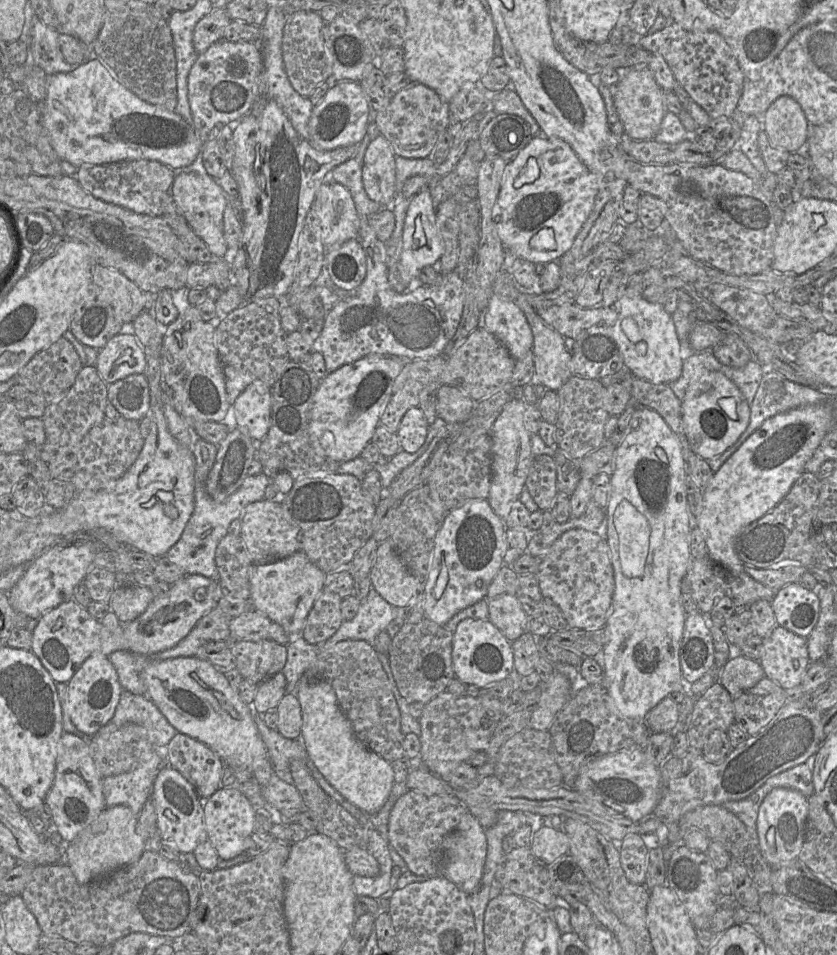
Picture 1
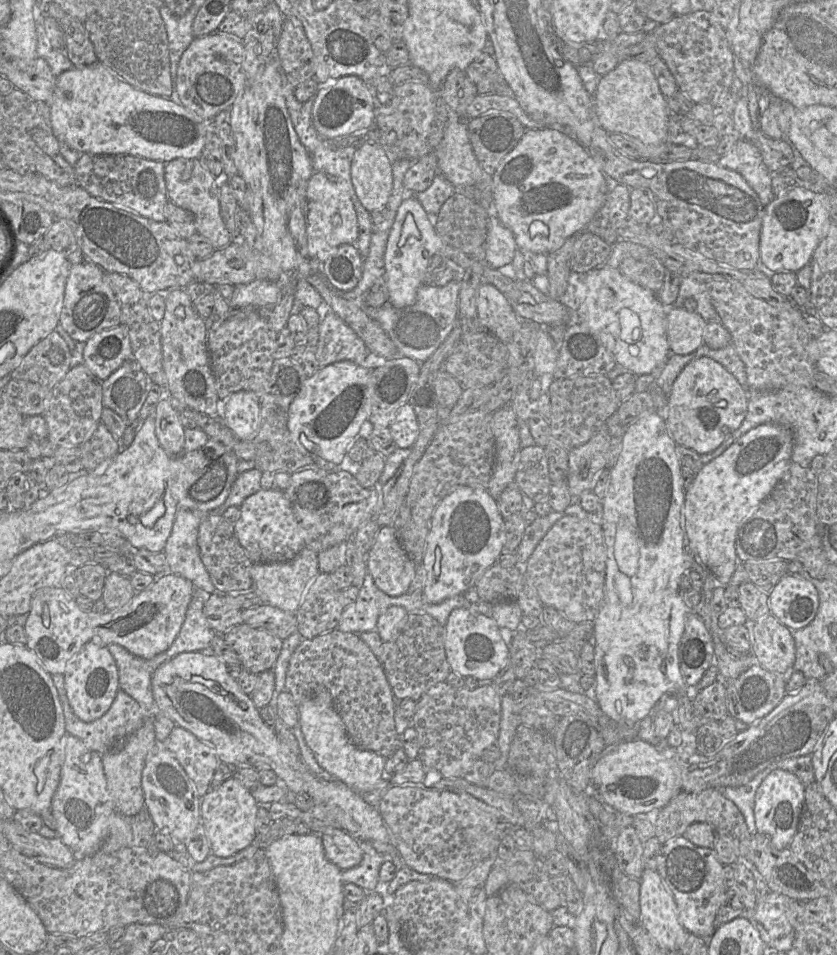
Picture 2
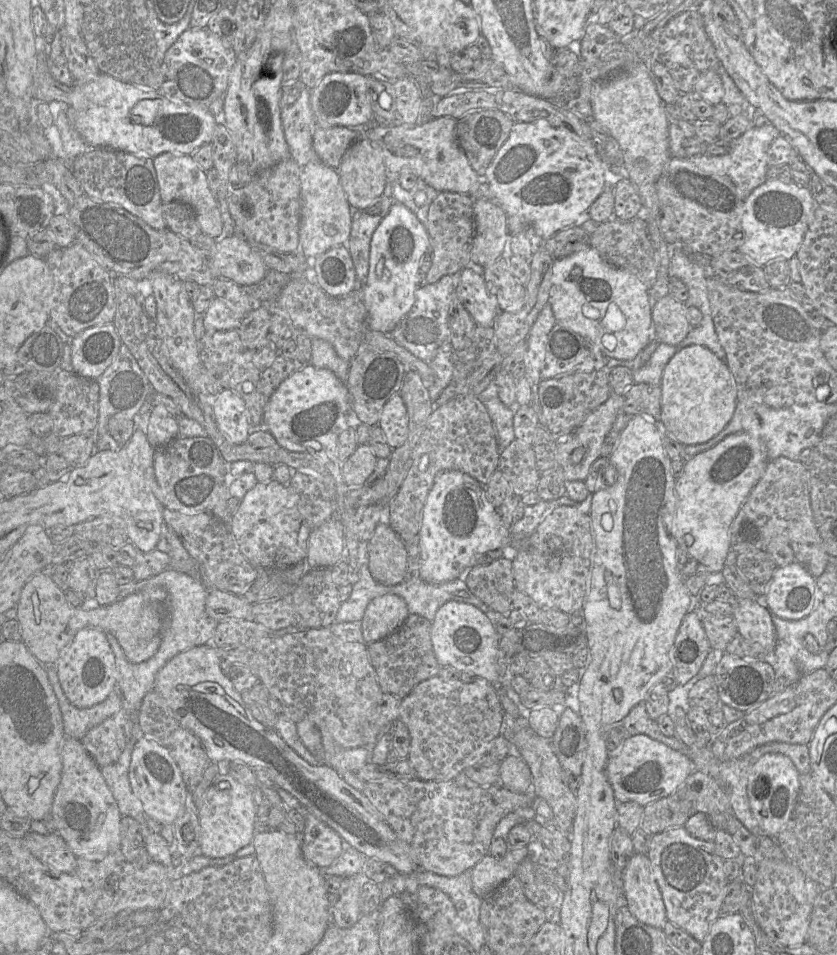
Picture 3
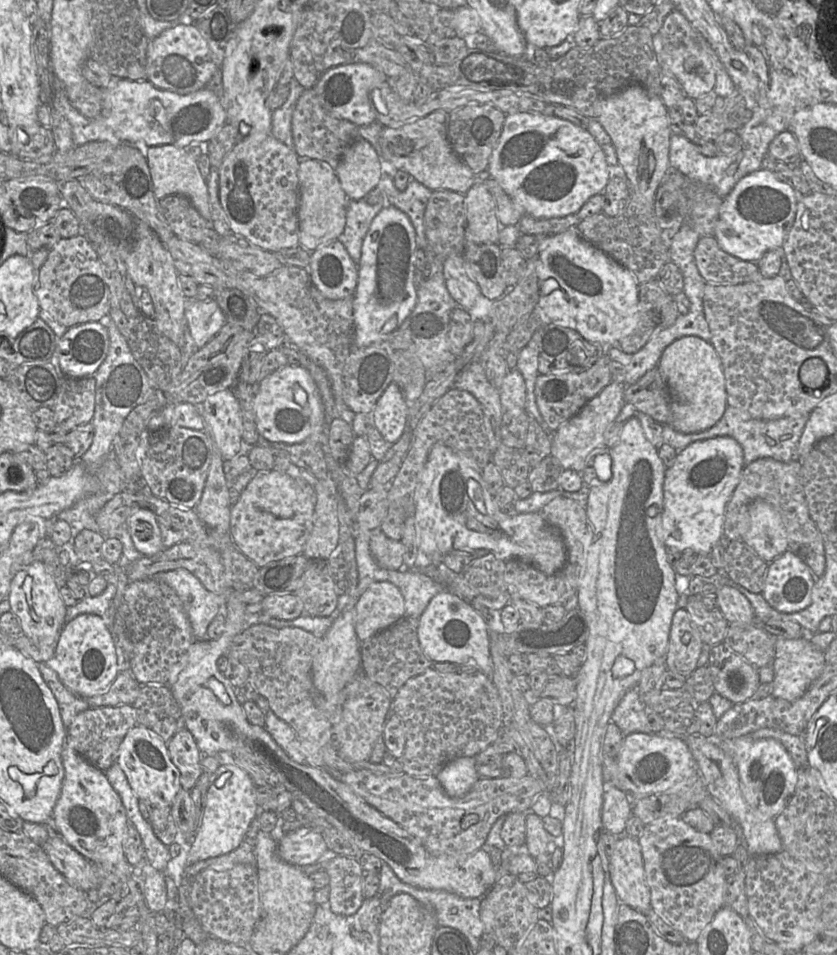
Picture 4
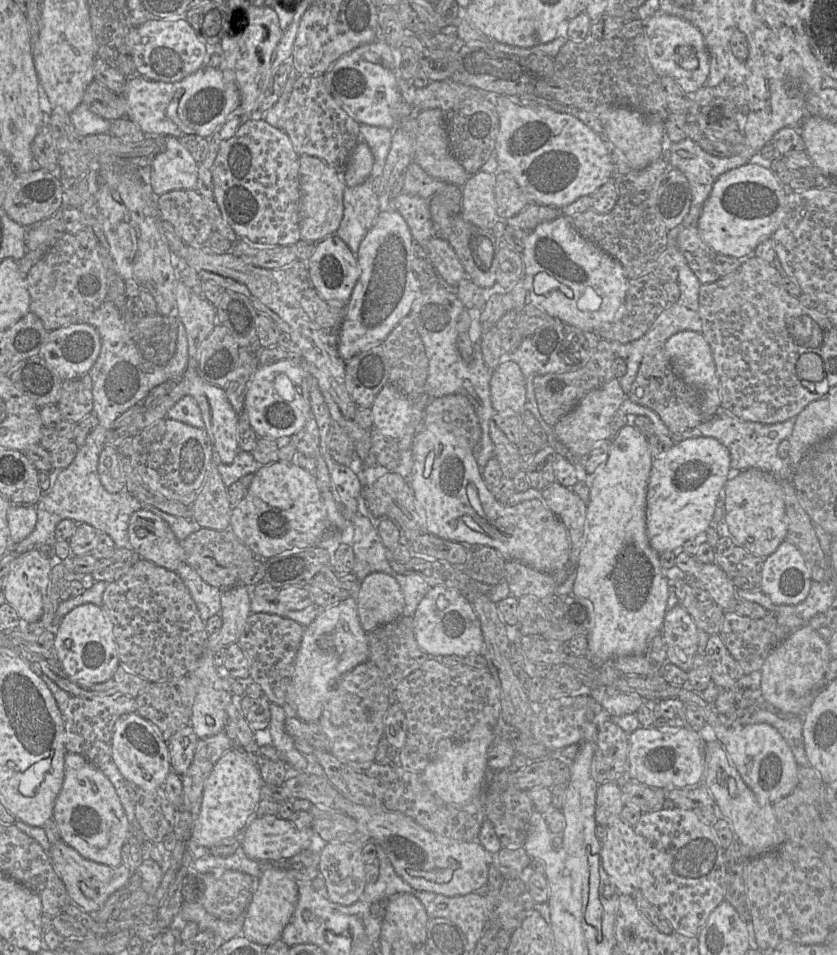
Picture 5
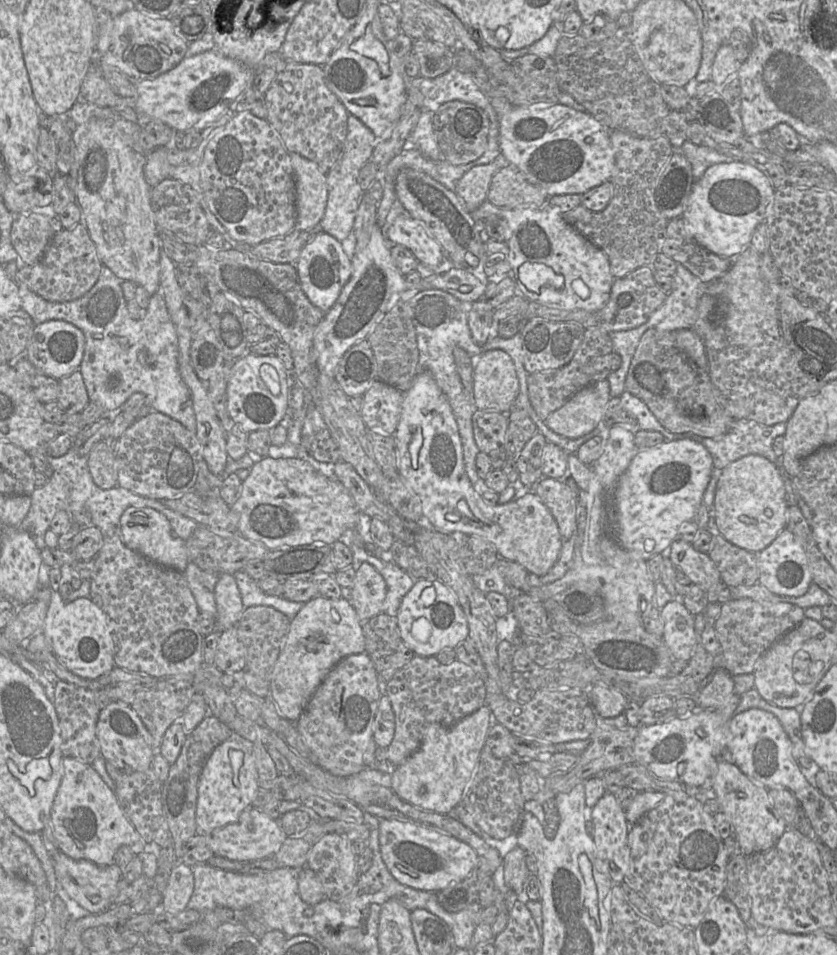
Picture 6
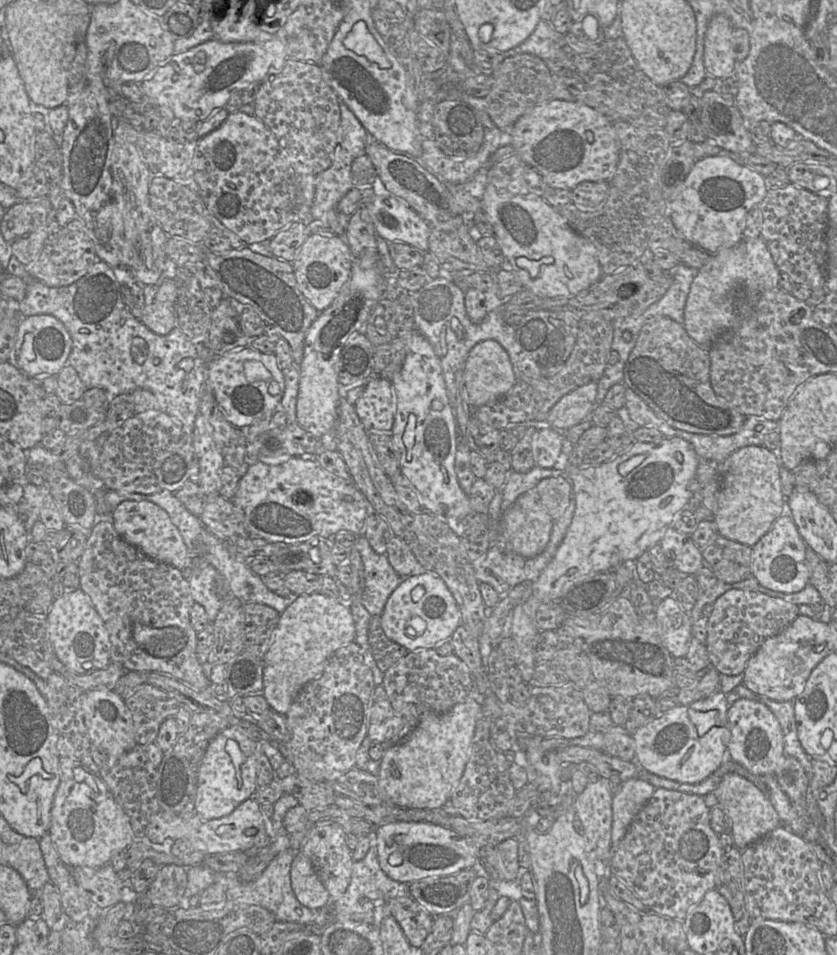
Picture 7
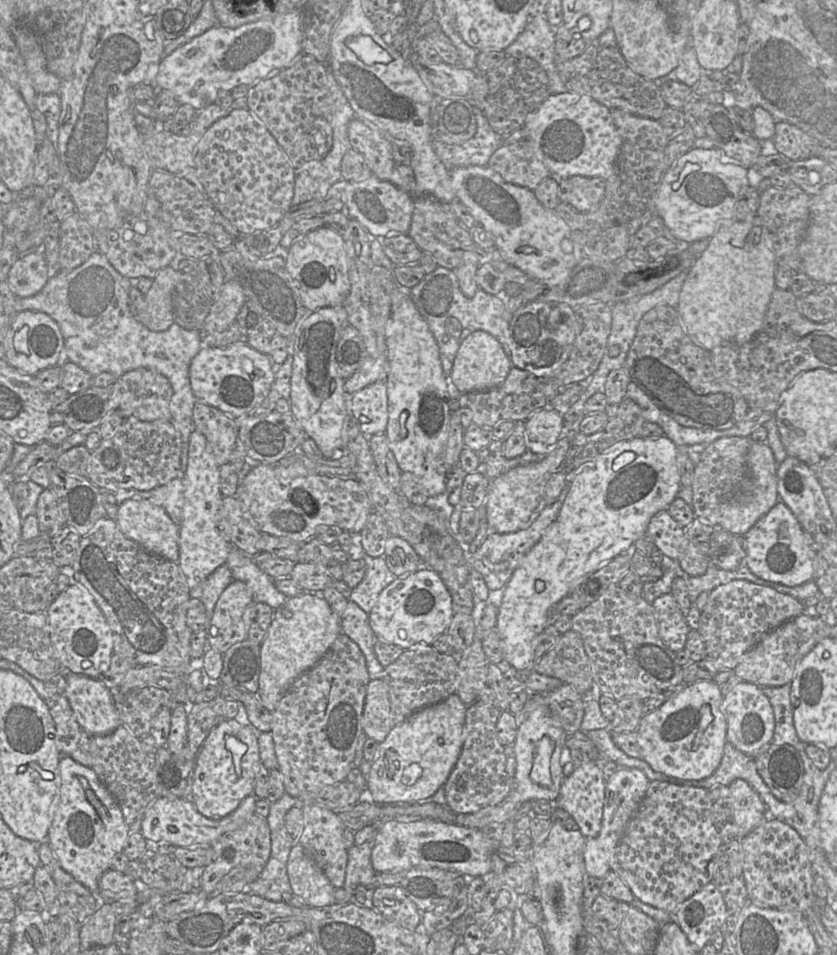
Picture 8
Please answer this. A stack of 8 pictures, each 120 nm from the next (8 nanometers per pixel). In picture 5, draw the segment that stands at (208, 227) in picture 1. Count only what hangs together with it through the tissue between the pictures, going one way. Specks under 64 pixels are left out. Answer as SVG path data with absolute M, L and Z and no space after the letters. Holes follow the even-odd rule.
M165 136L162 150L150 165L152 191L159 196L172 190L196 190L198 163L190 151L173 136Z

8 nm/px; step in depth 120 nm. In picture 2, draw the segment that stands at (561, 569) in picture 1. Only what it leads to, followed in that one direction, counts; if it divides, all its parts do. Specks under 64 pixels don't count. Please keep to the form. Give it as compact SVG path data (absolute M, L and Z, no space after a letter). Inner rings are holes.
M564 515L552 525L521 568L531 578L544 606L557 609L576 624L592 624L603 601L606 560L602 527Z

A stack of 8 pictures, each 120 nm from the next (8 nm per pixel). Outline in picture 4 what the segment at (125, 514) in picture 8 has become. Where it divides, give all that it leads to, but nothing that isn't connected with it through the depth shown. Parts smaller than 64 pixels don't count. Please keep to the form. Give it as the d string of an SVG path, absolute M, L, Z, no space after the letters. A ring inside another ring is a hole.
M136 508L126 518L131 540L143 556L153 556L164 549L156 515L147 508Z

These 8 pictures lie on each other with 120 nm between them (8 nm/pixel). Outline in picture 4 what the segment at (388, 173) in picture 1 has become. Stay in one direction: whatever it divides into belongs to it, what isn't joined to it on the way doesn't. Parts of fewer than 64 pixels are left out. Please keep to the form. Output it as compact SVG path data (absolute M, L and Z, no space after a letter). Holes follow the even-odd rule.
M365 139L354 141L335 169L341 187L349 200L359 200L378 186L384 173L393 168L385 164Z

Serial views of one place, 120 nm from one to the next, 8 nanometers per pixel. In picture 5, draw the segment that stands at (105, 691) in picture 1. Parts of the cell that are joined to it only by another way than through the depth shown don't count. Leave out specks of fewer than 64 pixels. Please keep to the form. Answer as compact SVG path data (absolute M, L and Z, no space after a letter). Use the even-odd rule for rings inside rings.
M86 603L73 608L54 627L54 635L59 667L81 687L106 682L120 665L112 624L100 606Z

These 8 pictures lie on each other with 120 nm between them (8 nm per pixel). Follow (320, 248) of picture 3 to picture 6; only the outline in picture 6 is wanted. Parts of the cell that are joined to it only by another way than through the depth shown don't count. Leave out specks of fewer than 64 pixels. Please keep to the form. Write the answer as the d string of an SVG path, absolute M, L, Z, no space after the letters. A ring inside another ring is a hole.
M290 153L296 191L296 226L300 231L319 225L325 213L328 187L326 173L315 162Z

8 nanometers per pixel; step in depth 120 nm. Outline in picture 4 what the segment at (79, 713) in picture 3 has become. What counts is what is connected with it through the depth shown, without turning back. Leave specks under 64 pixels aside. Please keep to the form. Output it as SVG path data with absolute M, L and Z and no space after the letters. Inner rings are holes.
M46 662L38 663L38 667L43 679L52 690L58 702L63 724L67 728L78 713L91 706L84 698L74 694L65 687L57 673Z

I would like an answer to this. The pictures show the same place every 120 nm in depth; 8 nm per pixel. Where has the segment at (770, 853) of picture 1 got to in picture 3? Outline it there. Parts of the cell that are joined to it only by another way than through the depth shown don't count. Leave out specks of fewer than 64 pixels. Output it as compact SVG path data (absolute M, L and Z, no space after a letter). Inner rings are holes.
M766 753L751 767L748 775L747 795L751 812L760 831L776 838L782 831L797 803L800 773L791 759L779 753Z

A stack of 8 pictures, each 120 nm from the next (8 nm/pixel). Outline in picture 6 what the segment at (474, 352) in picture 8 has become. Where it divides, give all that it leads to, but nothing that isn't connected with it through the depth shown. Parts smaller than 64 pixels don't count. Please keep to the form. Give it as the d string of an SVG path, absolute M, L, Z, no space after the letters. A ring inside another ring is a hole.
M500 349L484 351L474 363L473 400L479 410L508 414L519 394L511 357Z

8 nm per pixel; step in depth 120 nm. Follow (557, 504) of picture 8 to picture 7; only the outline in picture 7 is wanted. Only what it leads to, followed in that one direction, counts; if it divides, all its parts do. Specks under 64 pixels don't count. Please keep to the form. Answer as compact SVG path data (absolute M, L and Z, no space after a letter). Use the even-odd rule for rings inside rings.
M571 480L570 504L564 514L559 519L554 520L549 542L543 552L533 558L525 558L511 550L502 550L499 547L490 547L486 554L472 562L475 577L478 582L488 583L498 594L506 594L509 590L523 582L533 582L536 580L554 557L571 524L574 511L575 495L573 481Z

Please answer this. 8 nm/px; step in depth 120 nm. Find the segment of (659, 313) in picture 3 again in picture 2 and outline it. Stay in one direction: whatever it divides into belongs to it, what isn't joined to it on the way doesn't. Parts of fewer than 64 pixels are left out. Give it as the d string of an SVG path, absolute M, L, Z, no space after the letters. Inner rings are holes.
M667 307L666 328L671 354L686 355L704 344L704 330L707 321L696 311Z

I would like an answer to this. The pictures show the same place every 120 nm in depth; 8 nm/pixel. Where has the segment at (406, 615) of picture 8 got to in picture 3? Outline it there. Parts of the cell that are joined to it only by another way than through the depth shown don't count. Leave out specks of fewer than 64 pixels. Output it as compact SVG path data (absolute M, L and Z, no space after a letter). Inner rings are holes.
M448 601L436 612L431 621L431 641L441 667L451 666L461 672L471 672L499 685L497 654L500 636L491 621L478 608L459 601Z

